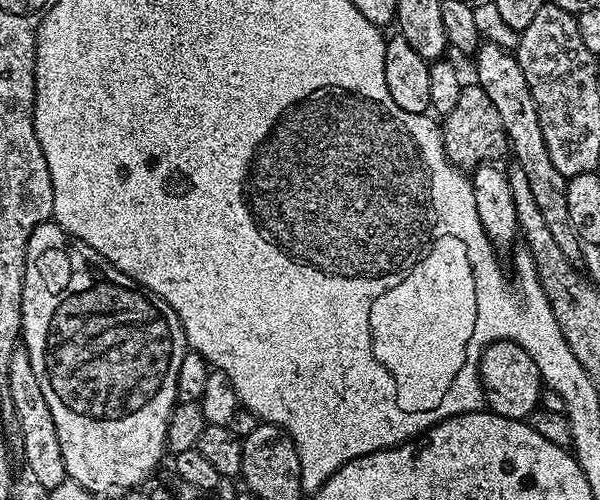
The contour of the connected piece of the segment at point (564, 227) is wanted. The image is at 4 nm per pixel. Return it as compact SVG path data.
M484 41L473 55L475 61L474 81L493 100L493 108L501 115L501 124L507 133L510 153L515 153L514 163L522 168L529 180L529 189L533 192L533 200L537 204L541 217L553 240L557 240L561 252L573 263L580 261L584 247L576 236L573 223L569 220L566 186L568 179L557 172L553 160L549 160L549 148L545 148L545 135L541 132L541 120L537 116L537 104L533 104L533 92L529 92L529 84L525 84L525 72L521 72L521 64L510 49L502 50L495 42Z

